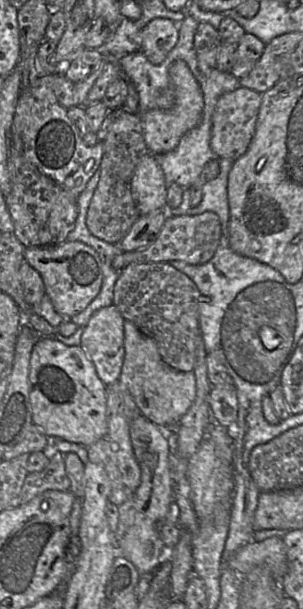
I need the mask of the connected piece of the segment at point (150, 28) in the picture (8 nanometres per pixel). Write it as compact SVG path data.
M155 18L141 30L141 51L154 65L162 63L179 39L179 23Z

